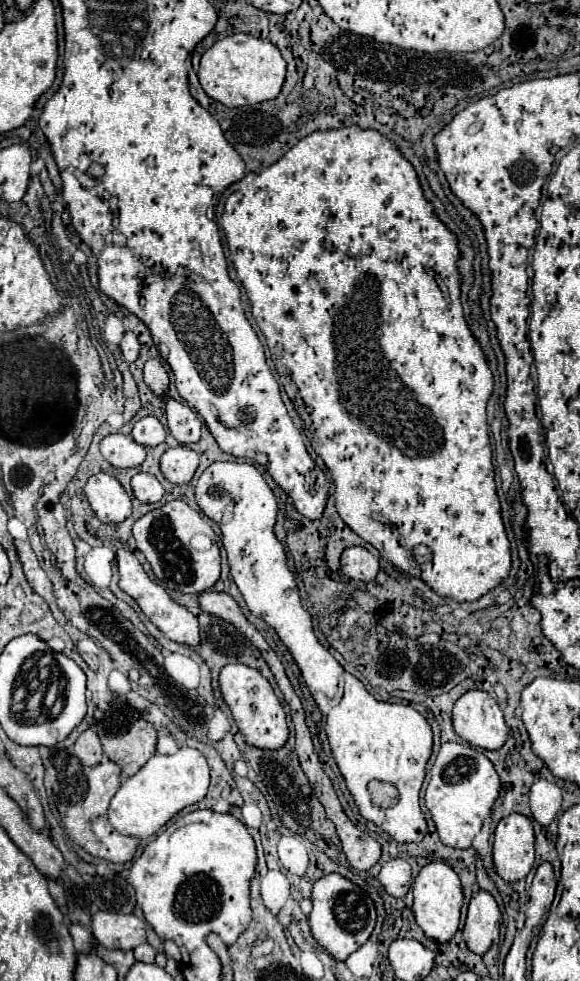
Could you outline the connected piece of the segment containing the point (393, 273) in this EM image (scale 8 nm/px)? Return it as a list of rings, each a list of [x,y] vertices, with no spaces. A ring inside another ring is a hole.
[[[348,126],[324,132],[316,130],[298,140],[276,164],[264,168],[248,184],[248,188],[230,194],[219,225],[228,240],[236,276],[248,294],[252,316],[268,340],[280,382],[305,424],[303,431],[314,452],[324,460],[332,474],[340,518],[360,538],[370,542],[386,560],[400,570],[422,578],[438,596],[456,602],[474,602],[488,594],[504,578],[508,578],[512,566],[510,540],[504,530],[500,500],[496,494],[492,448],[486,424],[486,402],[492,394],[494,380],[488,358],[464,320],[460,304],[462,282],[456,264],[460,260],[458,236],[446,228],[446,224],[436,216],[434,206],[424,198],[418,174],[410,160],[388,136],[372,128],[364,130],[360,126]],[[420,544],[432,552],[432,560],[426,564],[418,564],[414,558],[414,548]]]

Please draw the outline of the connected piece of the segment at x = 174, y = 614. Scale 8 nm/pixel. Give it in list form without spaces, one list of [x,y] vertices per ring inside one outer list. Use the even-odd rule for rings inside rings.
[[[118,550],[116,552],[116,564],[118,564],[118,586],[122,592],[126,592],[130,598],[136,600],[136,604],[140,606],[140,610],[146,614],[146,618],[160,630],[164,632],[164,636],[168,636],[168,640],[174,640],[178,644],[186,644],[186,646],[198,646],[200,642],[200,632],[198,632],[198,620],[180,604],[176,604],[162,586],[154,584],[148,574],[144,572],[144,568],[140,566],[138,558],[128,552],[128,550]]]

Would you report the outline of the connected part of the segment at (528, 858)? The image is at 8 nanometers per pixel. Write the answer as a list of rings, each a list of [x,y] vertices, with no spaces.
[[[522,814],[502,818],[494,830],[494,870],[506,882],[528,876],[534,864],[534,828]]]

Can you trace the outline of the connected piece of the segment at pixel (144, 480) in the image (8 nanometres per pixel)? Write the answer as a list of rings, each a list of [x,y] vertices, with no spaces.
[[[146,472],[132,476],[132,490],[134,496],[144,504],[156,504],[164,496],[164,486],[158,482],[156,476]]]

